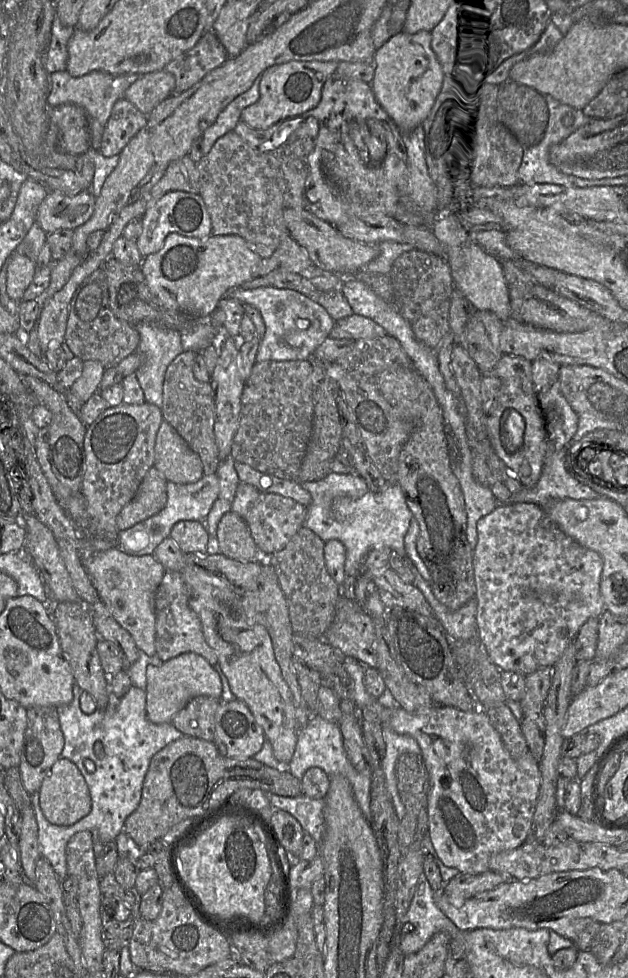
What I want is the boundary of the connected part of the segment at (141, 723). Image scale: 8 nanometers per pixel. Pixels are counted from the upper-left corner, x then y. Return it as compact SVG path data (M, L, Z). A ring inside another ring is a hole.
M76 682L73 684L72 689L73 689L73 699L72 699L72 701L68 705L61 705L61 706L57 707L60 728L61 728L61 731L62 731L63 736L64 736L64 747L63 747L63 750L62 750L62 753L61 753L61 757L65 758L65 759L68 759L71 762L73 762L77 766L77 768L79 769L82 776L84 777L84 779L87 783L88 789L89 789L90 796L91 796L91 803L92 803L91 811L87 816L85 816L80 821L78 821L77 823L75 823L71 826L54 825L54 824L50 823L45 818L45 816L44 816L44 814L43 814L43 812L40 808L39 792L35 792L35 793L30 794L31 806L34 809L36 822L37 822L37 826L38 826L38 845L39 845L40 854L43 858L45 858L51 864L51 866L53 867L56 875L58 876L58 878L61 881L68 876L67 861L66 861L66 846L67 846L67 843L70 840L70 838L74 834L76 834L77 832L89 831L89 832L91 832L91 834L93 836L93 844L94 844L95 840L99 841L102 845L105 845L105 844L107 844L111 841L115 841L116 837L121 832L124 832L123 829L124 829L124 824L125 824L125 821L126 821L127 817L129 815L131 815L136 810L136 808L138 807L138 805L140 803L144 778L145 778L145 775L146 775L147 770L149 768L149 764L150 764L150 761L151 761L152 757L158 751L163 749L165 746L167 746L171 742L173 742L175 740L178 740L181 737L183 737L183 734L177 728L175 728L172 723L154 724L154 723L152 723L151 721L148 720L147 714L146 714L146 691L141 689L141 688L138 688L138 687L135 687L135 686L132 685L123 696L118 696L115 693L110 692L107 706L104 709L97 709L92 714L85 714L85 713L82 712L82 710L80 708L80 695L83 691L79 687L79 685L76 684ZM85 759L90 759L95 764L95 771L94 772L88 772L87 771L87 769L85 768L85 765L84 765L84 760Z

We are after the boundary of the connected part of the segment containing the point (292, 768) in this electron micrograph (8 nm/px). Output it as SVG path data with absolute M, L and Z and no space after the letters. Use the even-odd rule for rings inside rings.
M311 714L310 719L298 733L293 756L287 766L282 766L297 779L302 779L305 772L312 767L322 769L329 777L342 775L352 785L354 797L362 813L370 820L371 817L371 778L358 772L350 763L344 747L343 736L339 723L323 719L318 714Z

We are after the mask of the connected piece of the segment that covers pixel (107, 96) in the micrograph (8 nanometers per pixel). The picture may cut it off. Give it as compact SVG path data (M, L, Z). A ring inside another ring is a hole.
M58 71L49 75L50 93L48 96L49 107L57 107L63 104L74 104L82 107L89 118L95 118L105 126L111 115L114 104L124 97L125 91L141 75L126 74L113 75L107 72L92 71L81 77L73 77L66 71Z

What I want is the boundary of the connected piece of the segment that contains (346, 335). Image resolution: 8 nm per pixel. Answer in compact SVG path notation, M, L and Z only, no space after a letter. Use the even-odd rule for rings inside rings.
M352 314L335 321L329 337L336 340L372 339L383 337L386 331L369 318Z

